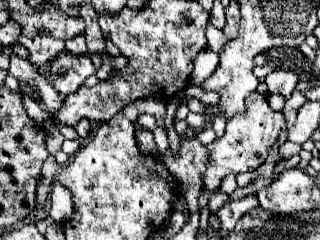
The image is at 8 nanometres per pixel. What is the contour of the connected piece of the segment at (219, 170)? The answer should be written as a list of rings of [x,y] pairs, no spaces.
[[[245,100],[245,112],[235,114],[235,118],[227,122],[225,136],[217,138],[213,144],[207,146],[209,162],[207,170],[201,174],[203,190],[207,192],[217,190],[221,186],[221,178],[225,178],[227,174],[257,170],[265,162],[271,146],[277,142],[277,136],[283,128],[285,128],[283,114],[275,112],[267,100]]]

